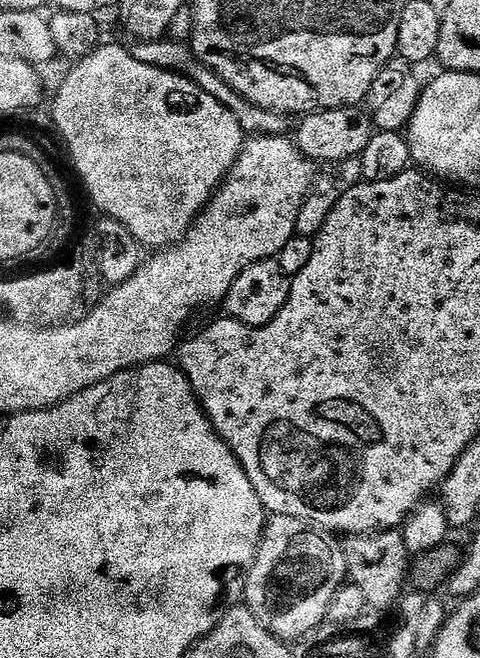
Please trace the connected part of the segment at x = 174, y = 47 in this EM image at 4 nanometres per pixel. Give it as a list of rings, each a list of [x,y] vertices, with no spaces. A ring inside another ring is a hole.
[[[162,38],[157,42],[140,42],[131,49],[132,57],[138,62],[149,64],[155,68],[161,68],[167,72],[174,72],[181,76],[187,76],[189,80],[195,82],[199,88],[206,90],[206,94],[210,94],[218,102],[222,102],[234,114],[234,118],[238,118],[238,122],[242,126],[242,130],[249,137],[253,136],[278,136],[287,133],[289,117],[283,112],[271,112],[252,104],[246,98],[242,98],[236,93],[221,76],[214,74],[205,64],[202,64],[192,52],[191,47],[187,43],[179,44],[173,38]]]

